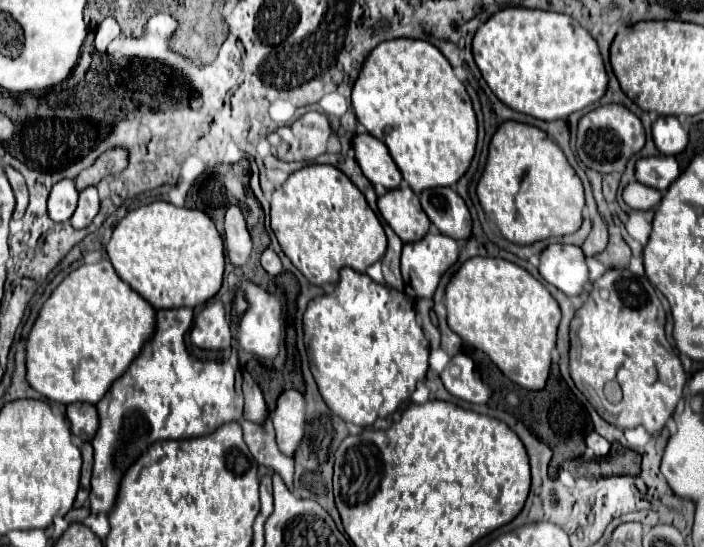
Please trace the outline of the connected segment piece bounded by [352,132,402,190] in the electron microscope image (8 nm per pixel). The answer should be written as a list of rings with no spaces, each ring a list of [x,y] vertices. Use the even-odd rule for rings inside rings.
[[[368,132],[356,134],[352,148],[356,152],[356,162],[372,184],[380,184],[386,190],[400,186],[402,174],[398,174],[398,168],[394,166],[394,162],[390,162],[386,146],[378,142],[378,138],[370,136]]]

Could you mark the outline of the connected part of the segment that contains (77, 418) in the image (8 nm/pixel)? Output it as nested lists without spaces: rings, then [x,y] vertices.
[[[74,402],[66,406],[66,416],[70,422],[70,430],[74,436],[82,440],[92,440],[92,436],[98,430],[98,412],[94,404]]]

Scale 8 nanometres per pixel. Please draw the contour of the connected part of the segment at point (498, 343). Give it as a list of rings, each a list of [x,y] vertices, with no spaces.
[[[474,256],[450,278],[444,290],[448,326],[468,346],[482,350],[522,388],[540,390],[550,372],[550,352],[556,344],[560,310],[544,284],[524,268],[502,260]]]

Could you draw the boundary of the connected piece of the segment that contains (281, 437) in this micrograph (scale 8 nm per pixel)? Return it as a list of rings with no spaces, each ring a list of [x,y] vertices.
[[[284,390],[272,412],[276,442],[284,454],[294,456],[298,442],[304,434],[304,398],[296,390]]]

